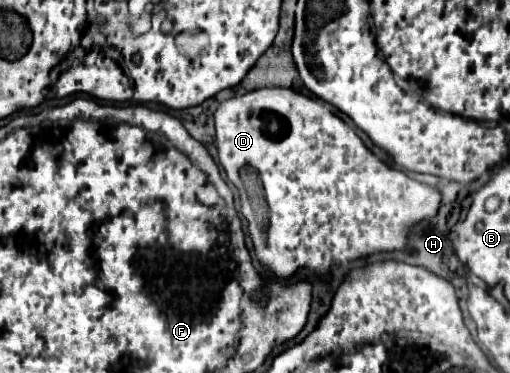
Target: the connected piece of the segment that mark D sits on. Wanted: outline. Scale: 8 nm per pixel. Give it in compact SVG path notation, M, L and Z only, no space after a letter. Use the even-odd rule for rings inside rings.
M260 88L260 90L252 90L248 94L242 94L238 98L228 98L224 100L216 114L216 146L218 146L218 160L226 170L228 180L240 190L240 202L242 202L242 214L248 220L248 230L258 254L258 260L268 266L278 278L290 278L298 268L308 268L312 272L316 272L320 278L326 278L330 274L330 270L342 262L360 258L360 256L368 256L372 252L384 252L384 250L402 250L406 248L406 234L410 230L412 224L424 220L424 218L432 218L438 210L440 204L440 194L436 188L430 188L426 184L420 184L412 178L408 178L404 172L400 170L392 170L388 168L384 162L380 162L358 138L358 134L354 132L354 128L350 128L338 114L334 114L328 106L324 106L318 100L312 100L304 94L298 94L294 90L288 88Z

